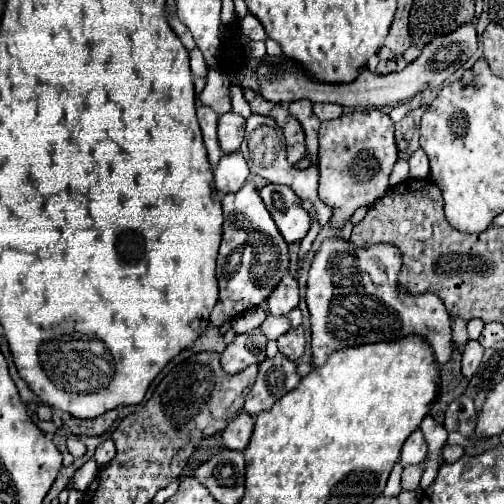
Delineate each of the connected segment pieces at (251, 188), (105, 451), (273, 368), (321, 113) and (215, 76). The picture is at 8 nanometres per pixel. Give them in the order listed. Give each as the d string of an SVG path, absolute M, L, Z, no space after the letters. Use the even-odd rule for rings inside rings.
M246 181L238 193L224 195L222 211L222 243L216 261L220 299L210 315L210 323L216 327L224 325L234 315L240 315L250 307L266 303L268 295L272 295L280 279L288 273L290 263L288 243L284 243L284 237L280 235L252 181Z
M106 439L106 441L102 441L98 445L98 449L94 453L94 459L98 461L98 467L104 467L104 465L108 465L112 461L114 455L116 455L116 447L114 447L112 439Z
M278 353L274 357L264 359L258 365L258 379L246 395L244 411L252 417L262 411L268 411L282 395L298 387L300 379L302 377L298 375L298 365L286 355Z
M316 103L314 105L314 115L320 121L328 121L328 119L336 119L342 115L342 107L336 103Z
M210 69L208 79L206 79L206 87L200 95L200 103L204 107L210 107L212 111L216 111L218 115L224 115L230 109L230 97L228 97L228 87L230 87L230 79L224 71L220 69Z

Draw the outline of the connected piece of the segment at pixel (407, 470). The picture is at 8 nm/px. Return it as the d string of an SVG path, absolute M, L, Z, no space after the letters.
M408 465L404 467L402 473L402 489L412 489L416 491L420 487L420 479L422 479L422 465Z

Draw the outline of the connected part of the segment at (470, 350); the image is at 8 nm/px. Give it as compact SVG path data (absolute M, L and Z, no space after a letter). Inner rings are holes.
M468 341L466 343L464 353L462 353L462 375L466 379L470 379L476 373L478 365L482 361L482 355L484 355L484 349L478 341Z

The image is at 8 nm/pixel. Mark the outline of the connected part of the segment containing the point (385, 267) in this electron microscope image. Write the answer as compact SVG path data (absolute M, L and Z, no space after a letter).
M328 237L320 243L320 249L312 257L306 281L316 367L324 365L332 351L364 343L396 341L408 335L422 337L432 347L440 365L450 359L452 329L444 303L432 293L430 301L414 301L412 295L398 291L400 265L402 253L396 245L354 247L350 239L342 237Z

